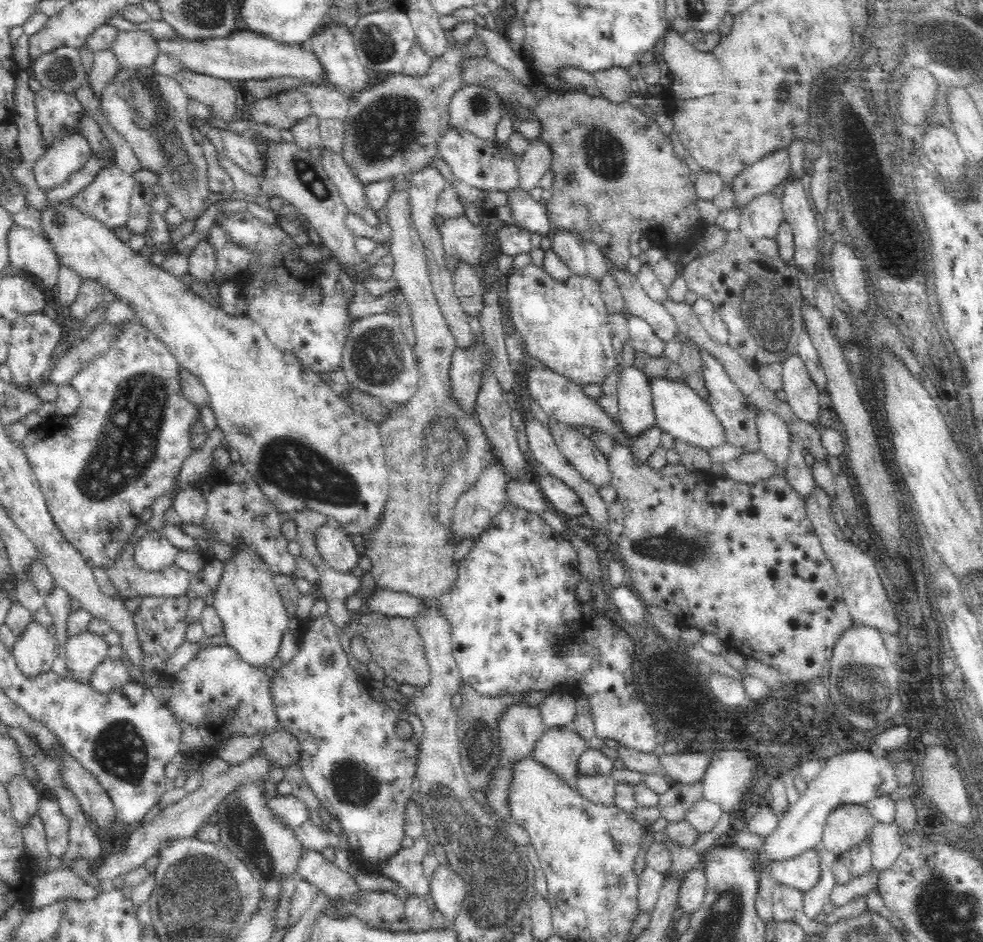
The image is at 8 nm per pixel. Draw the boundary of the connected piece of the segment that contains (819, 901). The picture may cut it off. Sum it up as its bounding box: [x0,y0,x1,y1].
[803,847,837,921]

